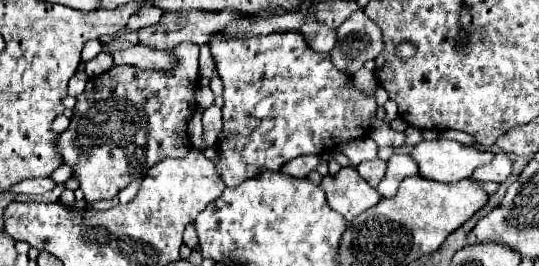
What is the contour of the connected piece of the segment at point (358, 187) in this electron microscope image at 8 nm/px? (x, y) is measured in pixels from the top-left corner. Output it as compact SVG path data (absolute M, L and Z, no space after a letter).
M343 167L335 177L323 177L319 187L325 191L327 205L341 213L347 221L377 205L381 199L379 193L365 179L361 179L353 167Z

